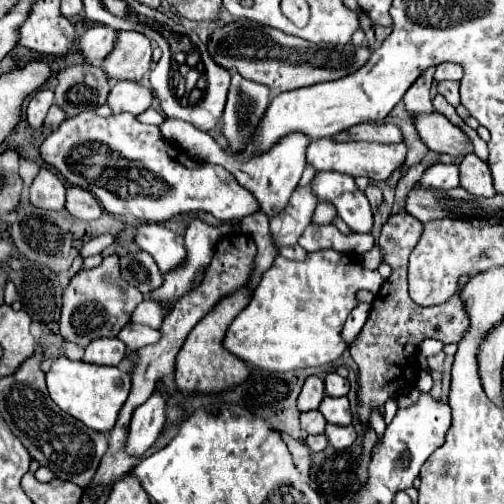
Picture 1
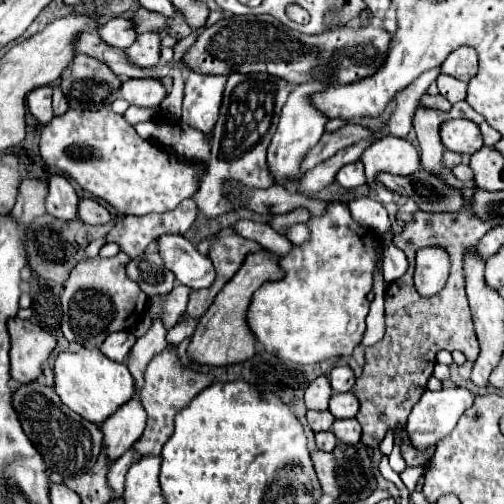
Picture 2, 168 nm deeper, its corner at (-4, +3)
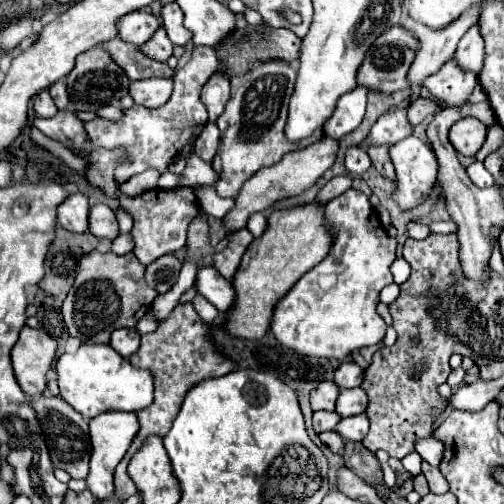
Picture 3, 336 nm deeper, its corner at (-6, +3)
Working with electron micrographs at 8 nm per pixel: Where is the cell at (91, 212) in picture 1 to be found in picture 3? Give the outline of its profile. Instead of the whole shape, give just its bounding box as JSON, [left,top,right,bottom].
[90,204,118,240]

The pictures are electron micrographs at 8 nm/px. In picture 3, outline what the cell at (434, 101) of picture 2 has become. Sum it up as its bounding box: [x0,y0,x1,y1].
[408,98,436,126]

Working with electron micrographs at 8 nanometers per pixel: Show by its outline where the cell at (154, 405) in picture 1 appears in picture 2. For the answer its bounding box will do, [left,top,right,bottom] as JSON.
[108,448,140,499]

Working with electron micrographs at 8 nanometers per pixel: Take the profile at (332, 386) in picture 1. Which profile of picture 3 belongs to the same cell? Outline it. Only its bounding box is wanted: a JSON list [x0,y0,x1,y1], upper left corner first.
[334,362,364,388]

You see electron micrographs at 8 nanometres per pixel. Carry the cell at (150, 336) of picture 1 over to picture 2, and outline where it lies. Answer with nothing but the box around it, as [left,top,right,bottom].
[166,318,198,346]

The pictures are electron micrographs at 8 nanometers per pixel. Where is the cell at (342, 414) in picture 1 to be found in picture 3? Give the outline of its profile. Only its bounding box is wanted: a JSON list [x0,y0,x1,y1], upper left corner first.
[336,388,368,416]

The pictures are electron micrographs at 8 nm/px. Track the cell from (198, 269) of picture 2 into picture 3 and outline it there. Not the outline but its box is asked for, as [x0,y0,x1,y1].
[196,268,236,312]

